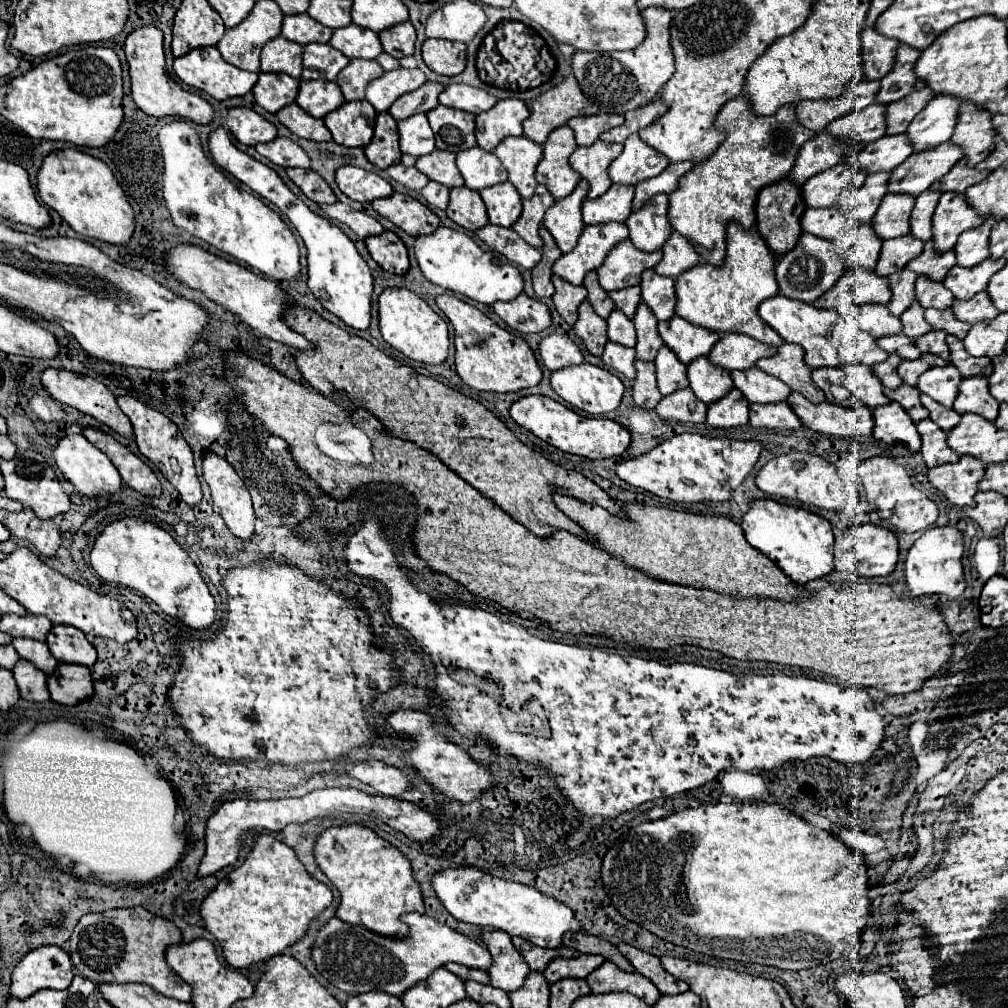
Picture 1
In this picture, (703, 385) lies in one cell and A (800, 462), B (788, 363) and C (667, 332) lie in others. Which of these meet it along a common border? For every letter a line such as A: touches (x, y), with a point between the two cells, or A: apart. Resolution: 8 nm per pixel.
A: apart
B: apart
C: touches (696, 358)

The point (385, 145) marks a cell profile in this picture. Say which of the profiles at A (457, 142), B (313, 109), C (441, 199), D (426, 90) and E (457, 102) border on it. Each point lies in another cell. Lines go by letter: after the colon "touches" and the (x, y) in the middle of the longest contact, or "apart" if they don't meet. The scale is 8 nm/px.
A: apart
B: apart
C: apart
D: touches (392, 116)
E: apart

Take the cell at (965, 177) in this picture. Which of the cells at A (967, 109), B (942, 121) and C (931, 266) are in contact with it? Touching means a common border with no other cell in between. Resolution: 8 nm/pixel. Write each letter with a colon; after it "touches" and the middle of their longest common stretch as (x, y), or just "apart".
A: touches (967, 164)
B: apart
C: apart

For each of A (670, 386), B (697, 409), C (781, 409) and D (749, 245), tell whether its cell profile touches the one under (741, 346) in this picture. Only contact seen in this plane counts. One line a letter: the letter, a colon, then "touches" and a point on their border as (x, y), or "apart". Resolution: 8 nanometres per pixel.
A: apart
B: apart
C: apart
D: touches (751, 337)

